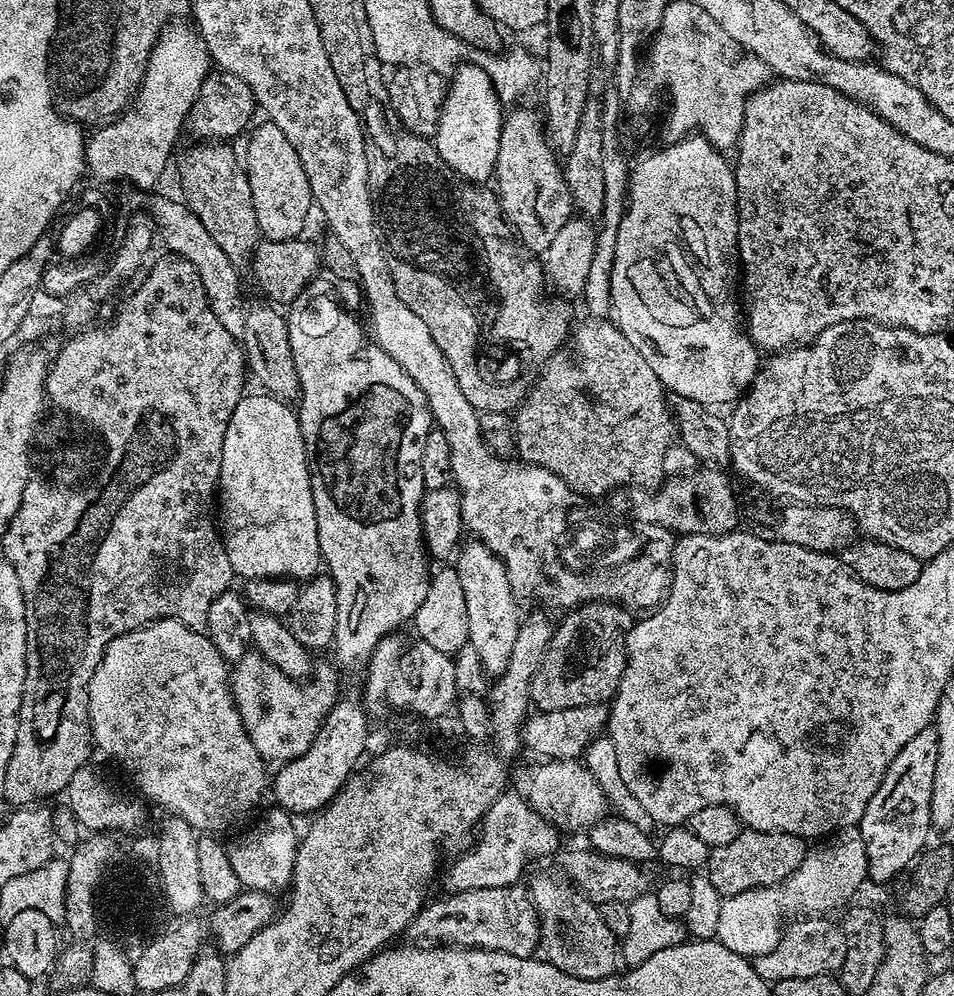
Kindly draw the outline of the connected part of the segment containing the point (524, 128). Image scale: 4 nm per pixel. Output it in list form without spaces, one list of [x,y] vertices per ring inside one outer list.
[[[524,106],[511,109],[511,113],[504,116],[494,184],[500,209],[521,245],[527,251],[534,251],[531,253],[542,254],[549,248],[551,239],[573,217],[575,204],[564,177],[563,165],[548,142],[543,119],[532,109],[520,107]]]

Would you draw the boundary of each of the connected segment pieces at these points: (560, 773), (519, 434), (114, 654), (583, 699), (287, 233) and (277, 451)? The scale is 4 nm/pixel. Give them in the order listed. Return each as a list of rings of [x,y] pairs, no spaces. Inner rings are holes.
[[[547,758],[532,763],[536,764],[528,764],[525,768],[518,769],[517,772],[515,769],[515,789],[524,796],[528,804],[531,805],[540,816],[545,816],[546,819],[551,820],[557,829],[565,830],[564,828],[569,828],[572,832],[578,831],[579,828],[589,830],[595,827],[600,820],[605,818],[610,808],[610,800],[602,790],[602,786],[598,783],[592,771],[588,769],[587,763],[581,762],[579,759],[549,760]]]
[[[584,318],[584,321],[577,323],[575,325],[574,331],[570,336],[570,348],[572,344],[572,357],[567,356],[567,351],[556,352],[555,355],[551,356],[548,360],[544,362],[544,367],[539,369],[538,375],[533,379],[532,386],[528,390],[528,395],[520,401],[518,407],[515,409],[514,417],[514,452],[517,457],[523,463],[526,464],[537,464],[542,466],[546,470],[550,470],[554,473],[561,481],[565,476],[592,476],[592,472],[600,472],[600,468],[612,468],[612,472],[616,472],[616,464],[620,464],[620,480],[661,480],[665,479],[666,473],[664,470],[664,455],[668,448],[673,447],[674,437],[677,435],[676,421],[672,414],[672,409],[670,407],[669,397],[666,395],[666,389],[664,383],[658,378],[658,374],[654,374],[654,370],[650,366],[650,362],[646,362],[646,358],[642,358],[642,354],[638,354],[638,350],[634,350],[634,346],[630,346],[630,338],[626,338],[626,334],[622,334],[620,329],[612,323],[611,319],[608,318]]]
[[[155,620],[145,628],[114,638],[114,642],[110,642],[104,648],[102,662],[94,670],[94,678],[90,678],[88,717],[92,723],[93,745],[99,751],[101,748],[110,759],[117,760],[128,771],[129,778],[136,783],[135,791],[145,801],[153,800],[158,807],[165,808],[163,810],[165,813],[181,816],[200,834],[221,834],[220,832],[226,831],[227,828],[238,827],[255,810],[256,803],[266,796],[266,776],[264,780],[266,761],[260,757],[258,750],[254,750],[254,742],[250,742],[240,721],[240,715],[232,697],[229,665],[214,646],[214,642],[203,631],[186,626],[177,620]]]
[[[591,600],[589,604],[571,609],[565,615],[568,617],[552,629],[550,646],[546,646],[546,654],[542,654],[542,662],[532,679],[531,703],[539,711],[549,712],[611,701],[628,664],[628,632],[634,623],[631,614],[633,615],[625,605],[607,600]]]
[[[269,120],[251,129],[246,156],[245,172],[250,182],[251,198],[255,208],[261,235],[272,241],[297,239],[312,211],[313,198],[309,179],[298,158],[298,152],[290,144],[282,130]],[[257,126],[257,127],[256,127]]]
[[[245,394],[240,397],[238,406],[234,406],[234,414],[226,426],[226,438],[222,442],[222,470],[220,471],[218,485],[218,516],[222,521],[224,549],[230,558],[233,573],[237,577],[244,576],[245,581],[287,578],[293,582],[303,582],[321,571],[322,561],[320,559],[320,547],[318,546],[318,520],[314,514],[314,494],[310,486],[308,455],[306,454],[306,446],[300,429],[300,418],[293,409],[292,412],[288,409],[291,407],[285,401],[277,400],[276,397],[267,394],[259,395]]]

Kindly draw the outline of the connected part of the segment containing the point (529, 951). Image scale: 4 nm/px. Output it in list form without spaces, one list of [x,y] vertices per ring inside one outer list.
[[[523,883],[510,886],[494,886],[486,890],[466,890],[441,895],[441,900],[433,899],[425,903],[419,914],[412,919],[407,939],[423,942],[428,946],[455,946],[457,948],[485,948],[518,958],[532,958],[537,955],[540,946],[540,915],[532,901],[529,889]]]

